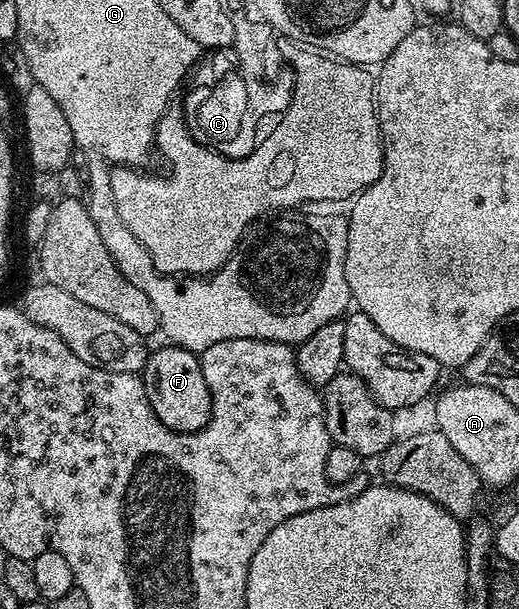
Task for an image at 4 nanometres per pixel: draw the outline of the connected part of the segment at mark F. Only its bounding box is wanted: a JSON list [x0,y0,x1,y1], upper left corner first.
[143,343,213,435]

